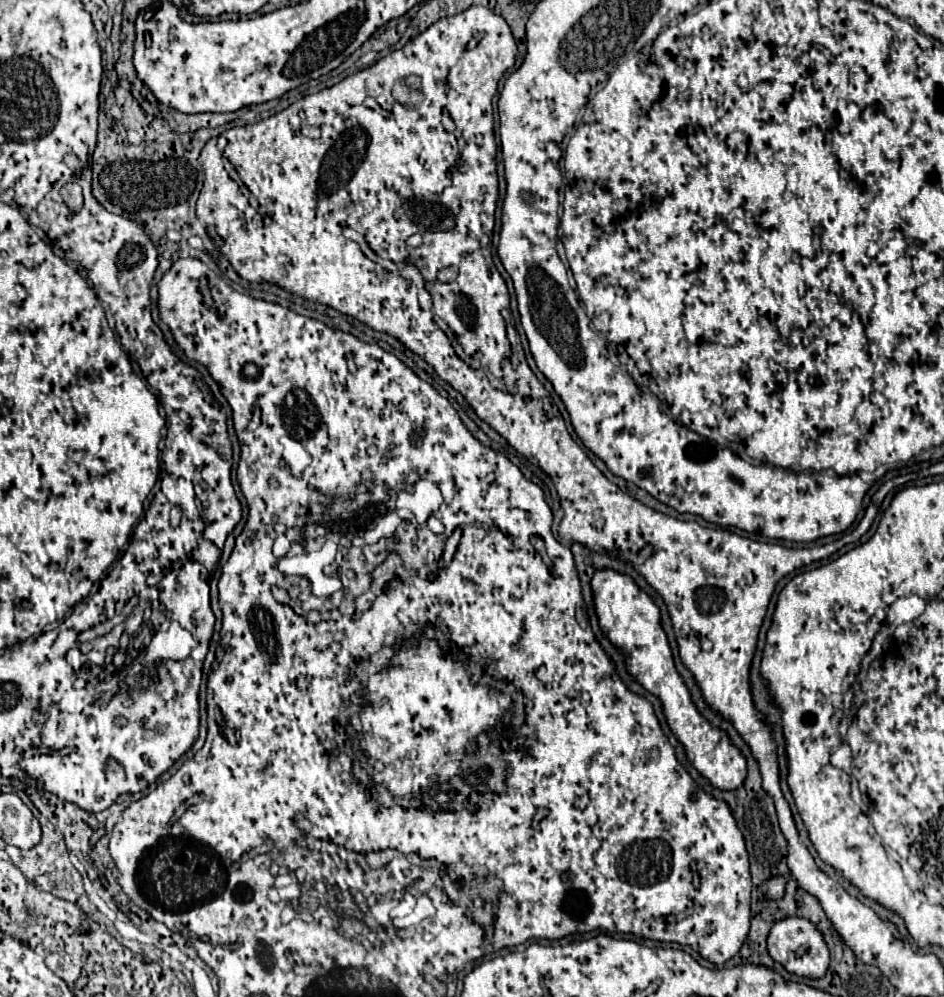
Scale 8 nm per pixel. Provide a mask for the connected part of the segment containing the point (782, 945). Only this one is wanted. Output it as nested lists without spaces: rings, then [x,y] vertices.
[[[791,916],[791,918],[783,918],[783,920],[775,922],[769,932],[767,948],[769,948],[769,954],[773,956],[773,960],[781,962],[785,966],[785,970],[789,970],[797,976],[821,978],[829,966],[829,948],[823,940],[823,934],[807,918]]]

